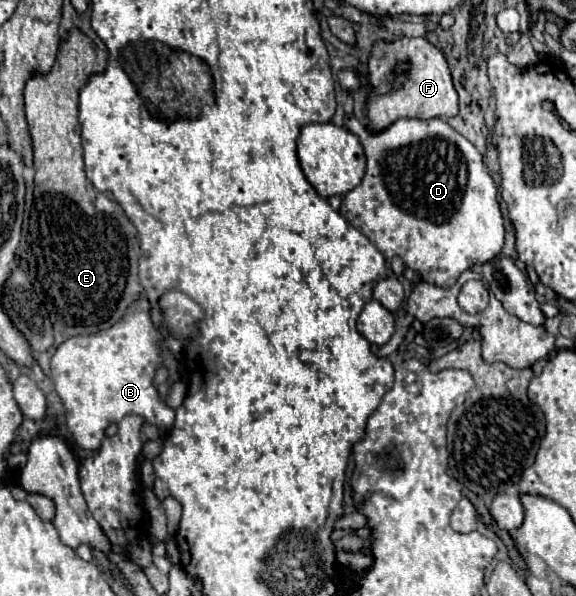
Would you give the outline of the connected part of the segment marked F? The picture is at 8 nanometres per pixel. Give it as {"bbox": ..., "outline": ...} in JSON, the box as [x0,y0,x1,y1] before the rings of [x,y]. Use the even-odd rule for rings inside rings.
{"bbox":[368,37,458,131],"outline":[[[402,37],[394,43],[378,41],[374,45],[372,57],[368,61],[368,129],[384,131],[396,119],[432,119],[432,117],[454,117],[458,115],[458,95],[452,85],[450,67],[440,49],[430,45],[426,39],[408,39]],[[398,61],[408,61],[408,77],[400,89],[394,89],[392,83],[384,85],[384,81],[394,81],[394,65]]]}

